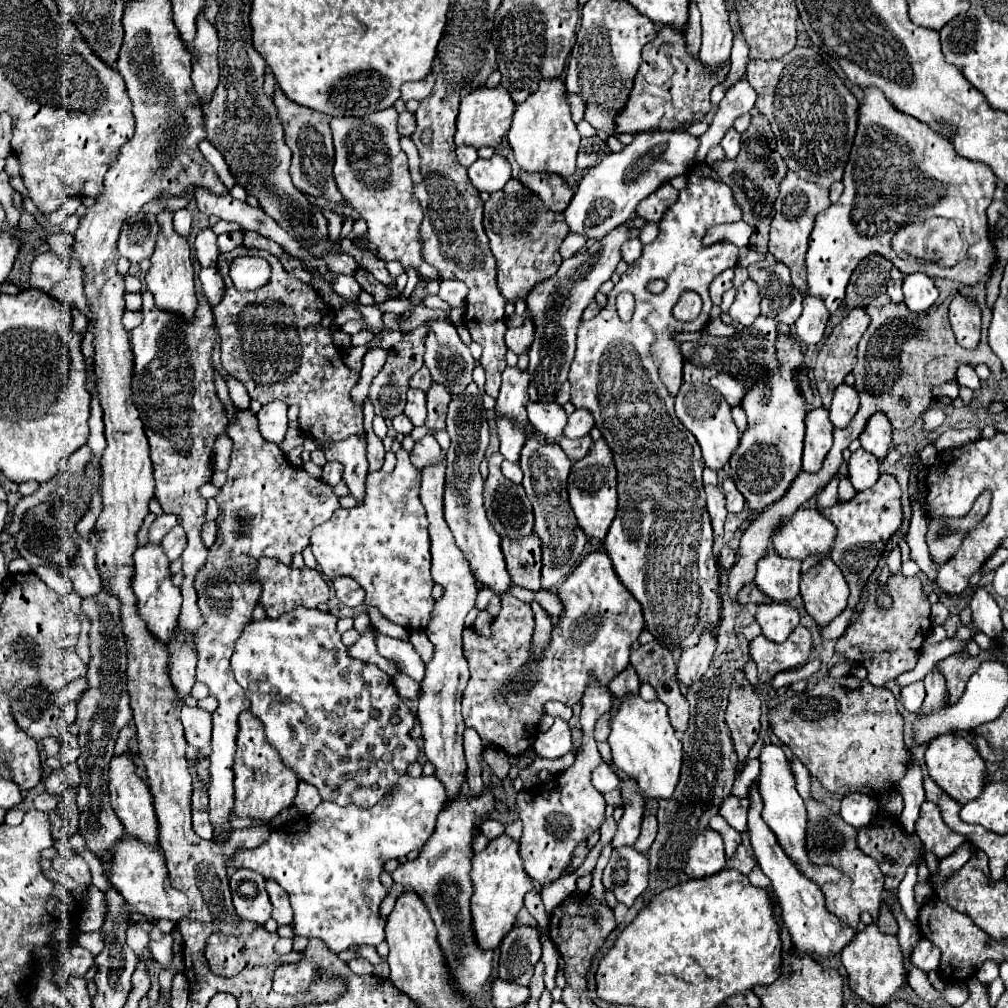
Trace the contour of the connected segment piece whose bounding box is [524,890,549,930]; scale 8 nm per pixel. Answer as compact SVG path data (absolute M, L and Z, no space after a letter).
M533 890L526 894L524 899L524 906L529 913L536 919L538 928L541 930L548 929L548 917L544 904L541 900L540 894Z

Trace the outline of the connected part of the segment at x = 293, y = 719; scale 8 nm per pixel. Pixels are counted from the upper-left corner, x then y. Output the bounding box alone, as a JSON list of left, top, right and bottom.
[232,607,418,807]

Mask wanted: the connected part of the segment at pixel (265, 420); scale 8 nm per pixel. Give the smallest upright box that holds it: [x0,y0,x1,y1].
[258,401,288,443]

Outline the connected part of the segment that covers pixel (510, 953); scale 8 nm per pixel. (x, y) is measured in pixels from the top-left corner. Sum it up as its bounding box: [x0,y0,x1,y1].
[498,927,542,985]

